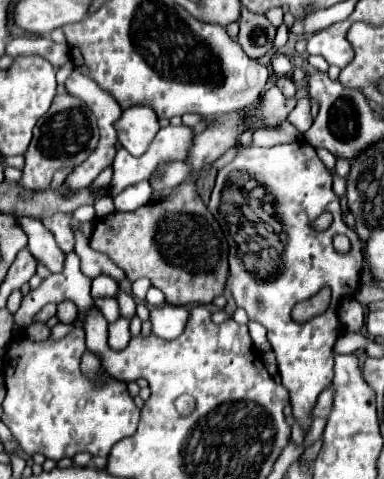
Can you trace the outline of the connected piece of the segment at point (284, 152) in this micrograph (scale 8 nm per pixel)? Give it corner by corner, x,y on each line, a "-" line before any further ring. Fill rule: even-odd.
296,140
290,144
272,146
272,148
238,146
236,158
228,166
224,166
216,176
216,186
212,190
208,208
222,224
222,230
226,232
226,240
230,246
228,288
232,292
232,298
236,300
236,306
248,312
250,320
260,322
268,330
268,340
278,360
278,372
282,376
282,384
290,390
294,418
304,426
304,430
308,430
308,424
312,422
310,412
316,404
316,398
332,382
332,376
334,376
332,372
334,342
340,334
340,322
336,314
338,304
340,300
344,300
346,296
352,296
358,290
360,270
362,270
362,244
356,232
348,228
342,220
340,198
332,190
332,176
328,168
322,164
322,160
318,158
316,148
306,144
306,140
-
322,212
332,212
334,222
328,230
318,232
312,228
312,222
-
334,234
346,234
350,242
356,244
356,248
352,246
346,254
336,252
332,246
-
324,286
332,290
332,300
328,310
320,316
314,316
308,322
294,322
290,316
294,304
312,298

